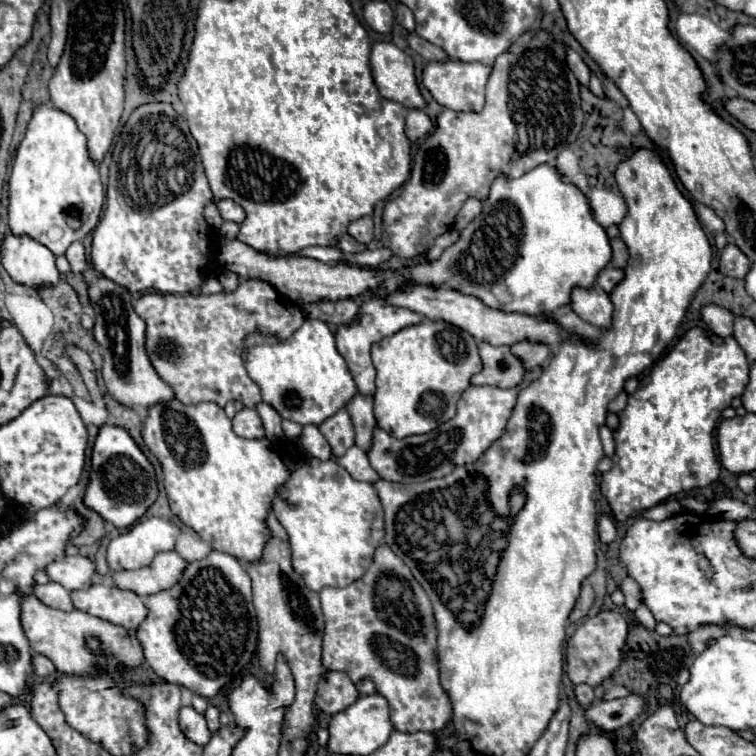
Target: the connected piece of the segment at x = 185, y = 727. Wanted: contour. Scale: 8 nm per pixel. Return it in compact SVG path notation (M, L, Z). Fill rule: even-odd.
M182 707L180 709L180 729L188 739L192 739L198 745L206 745L212 737L204 715L200 715L194 707Z

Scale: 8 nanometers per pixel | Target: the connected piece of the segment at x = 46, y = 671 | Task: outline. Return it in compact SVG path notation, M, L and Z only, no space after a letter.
M34 653L32 655L32 671L38 677L50 677L50 675L56 673L56 667L54 667L54 663L48 657L44 657L40 653Z

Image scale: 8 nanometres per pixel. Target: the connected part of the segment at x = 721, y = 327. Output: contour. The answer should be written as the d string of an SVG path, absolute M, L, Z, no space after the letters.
M704 305L700 309L702 313L702 321L720 337L730 337L732 335L732 321L734 321L734 315L724 309L724 307L718 307L718 305Z

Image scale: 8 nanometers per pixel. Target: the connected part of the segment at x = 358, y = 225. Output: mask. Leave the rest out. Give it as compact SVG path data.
M364 215L364 217L356 219L356 221L352 221L352 223L348 225L348 233L350 233L356 241L368 245L368 243L372 241L372 217L370 217L370 215Z

